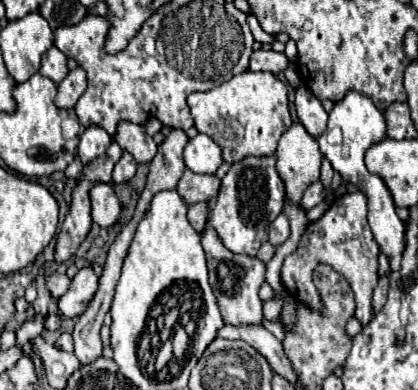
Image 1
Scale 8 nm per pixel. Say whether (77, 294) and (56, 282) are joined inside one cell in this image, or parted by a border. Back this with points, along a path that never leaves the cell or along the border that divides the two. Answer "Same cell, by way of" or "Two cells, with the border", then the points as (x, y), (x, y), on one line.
Two cells, with the border (58, 300), (70, 288), (71, 278)

